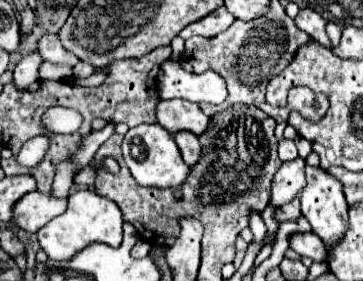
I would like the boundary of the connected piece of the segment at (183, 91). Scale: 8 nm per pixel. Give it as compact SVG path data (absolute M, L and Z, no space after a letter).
M168 58L160 64L158 94L166 100L182 98L198 104L220 104L226 98L226 80L214 70L208 70L204 74L188 74L182 68L182 60Z

